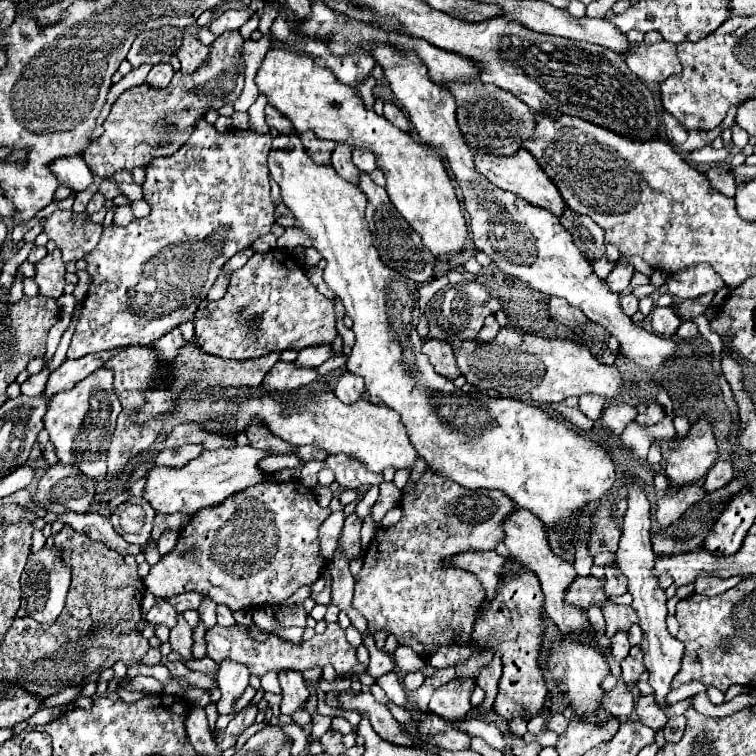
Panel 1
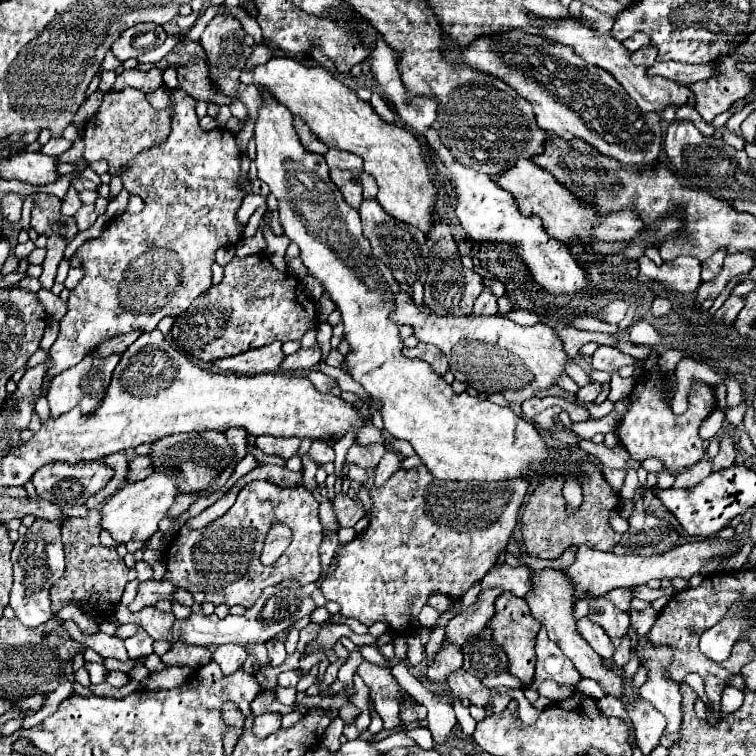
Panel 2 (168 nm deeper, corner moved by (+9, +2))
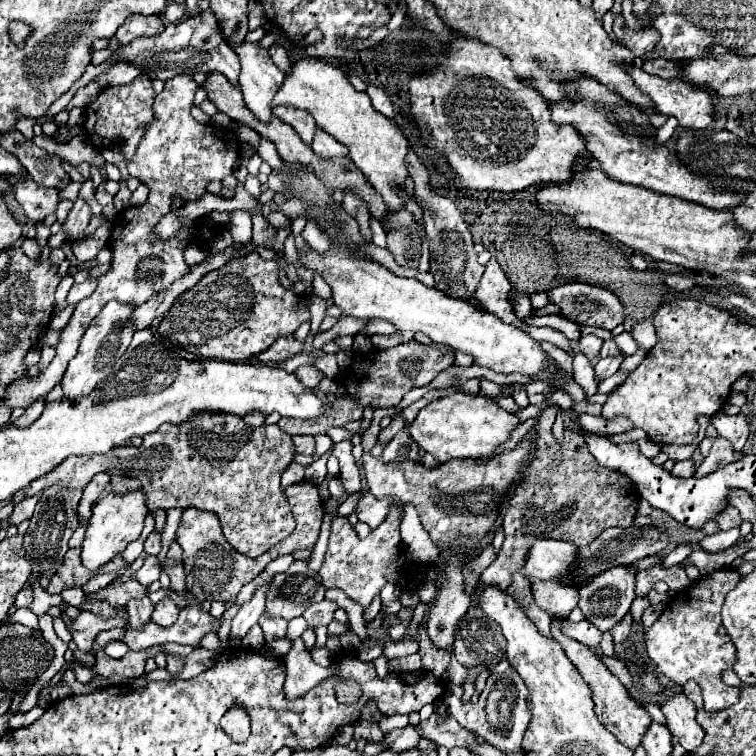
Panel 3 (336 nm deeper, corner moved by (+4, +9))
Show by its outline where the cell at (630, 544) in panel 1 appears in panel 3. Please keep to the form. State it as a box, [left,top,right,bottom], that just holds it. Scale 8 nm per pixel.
[662,692,704,752]

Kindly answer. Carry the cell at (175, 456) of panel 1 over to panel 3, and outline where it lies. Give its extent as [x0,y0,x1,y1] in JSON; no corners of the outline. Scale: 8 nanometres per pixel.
[112,474,140,492]

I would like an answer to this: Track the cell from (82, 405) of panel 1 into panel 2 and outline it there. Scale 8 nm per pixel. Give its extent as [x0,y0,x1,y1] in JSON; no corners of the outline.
[47,353,121,417]

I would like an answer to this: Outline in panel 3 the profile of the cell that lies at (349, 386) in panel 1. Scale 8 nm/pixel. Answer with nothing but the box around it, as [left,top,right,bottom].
[294,366,326,388]

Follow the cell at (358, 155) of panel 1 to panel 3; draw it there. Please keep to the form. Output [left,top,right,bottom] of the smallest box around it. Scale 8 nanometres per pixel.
[312,130,348,158]

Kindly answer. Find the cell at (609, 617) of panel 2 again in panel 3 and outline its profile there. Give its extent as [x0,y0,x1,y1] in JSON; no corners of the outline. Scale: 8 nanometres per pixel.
[578,566,636,632]

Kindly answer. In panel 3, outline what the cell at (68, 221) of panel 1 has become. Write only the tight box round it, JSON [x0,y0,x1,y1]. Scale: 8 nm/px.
[14,178,58,222]

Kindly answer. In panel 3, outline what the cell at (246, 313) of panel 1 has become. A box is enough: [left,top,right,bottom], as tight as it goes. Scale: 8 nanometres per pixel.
[158,252,310,362]

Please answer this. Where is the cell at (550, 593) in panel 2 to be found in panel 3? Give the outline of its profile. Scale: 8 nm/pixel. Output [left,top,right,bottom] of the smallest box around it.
[552,618,652,748]

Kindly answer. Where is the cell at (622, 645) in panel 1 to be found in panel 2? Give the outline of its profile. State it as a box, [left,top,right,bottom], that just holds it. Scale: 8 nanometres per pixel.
[577,617,613,659]

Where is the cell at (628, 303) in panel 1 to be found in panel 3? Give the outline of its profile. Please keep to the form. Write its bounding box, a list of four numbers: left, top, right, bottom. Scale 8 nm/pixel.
[548,284,624,330]

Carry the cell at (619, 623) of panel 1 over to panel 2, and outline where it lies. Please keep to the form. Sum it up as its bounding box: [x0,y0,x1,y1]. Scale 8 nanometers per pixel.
[607,587,633,611]

